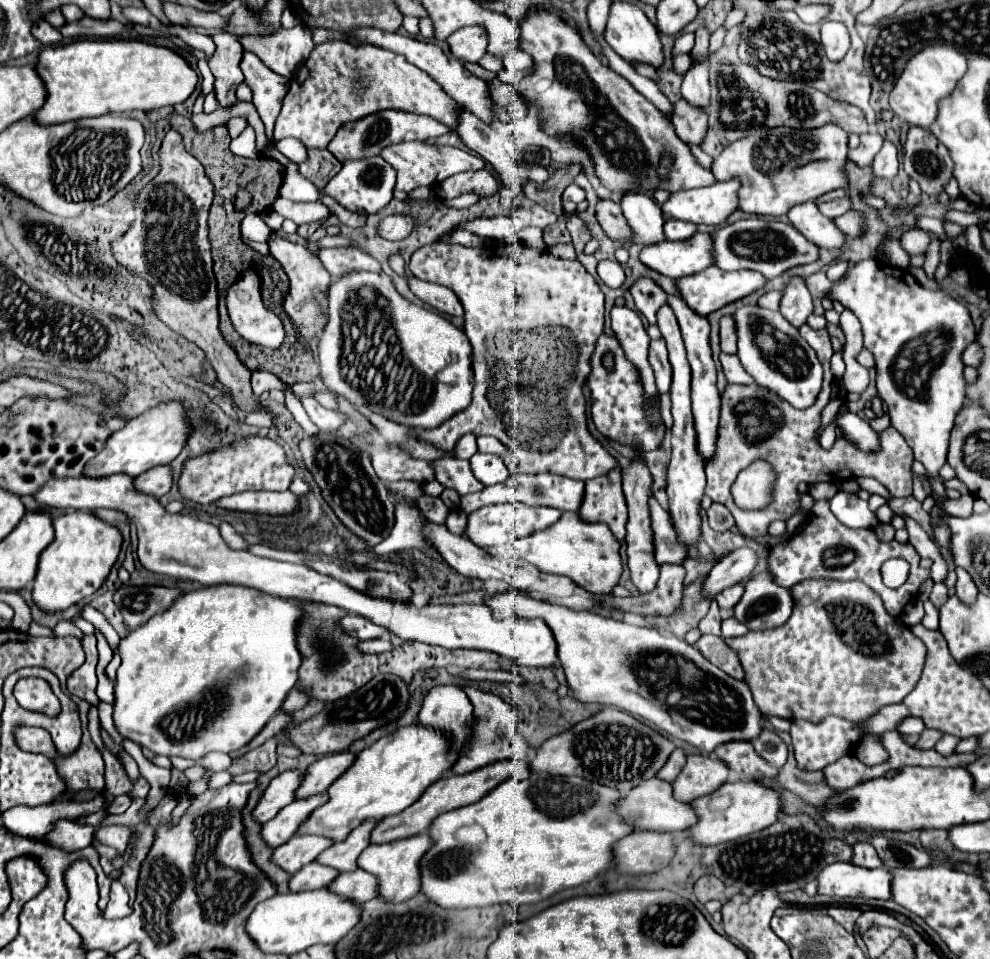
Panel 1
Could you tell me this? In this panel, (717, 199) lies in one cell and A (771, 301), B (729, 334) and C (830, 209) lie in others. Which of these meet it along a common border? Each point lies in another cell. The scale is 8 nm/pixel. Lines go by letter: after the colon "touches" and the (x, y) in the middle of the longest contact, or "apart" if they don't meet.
A: apart
B: apart
C: apart

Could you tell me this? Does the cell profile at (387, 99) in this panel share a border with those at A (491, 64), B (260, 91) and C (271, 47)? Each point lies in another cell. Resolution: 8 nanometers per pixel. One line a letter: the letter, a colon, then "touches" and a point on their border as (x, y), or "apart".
A: apart
B: touches (280, 108)
C: touches (302, 63)

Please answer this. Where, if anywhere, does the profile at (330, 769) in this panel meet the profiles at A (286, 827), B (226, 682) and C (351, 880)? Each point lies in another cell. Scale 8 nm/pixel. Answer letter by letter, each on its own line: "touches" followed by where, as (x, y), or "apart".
A: touches (310, 796)
B: apart
C: apart

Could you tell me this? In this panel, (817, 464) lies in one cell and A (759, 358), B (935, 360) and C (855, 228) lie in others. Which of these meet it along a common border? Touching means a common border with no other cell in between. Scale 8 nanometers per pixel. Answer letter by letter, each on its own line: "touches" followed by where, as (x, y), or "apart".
A: touches (785, 399)
B: touches (905, 440)
C: apart

